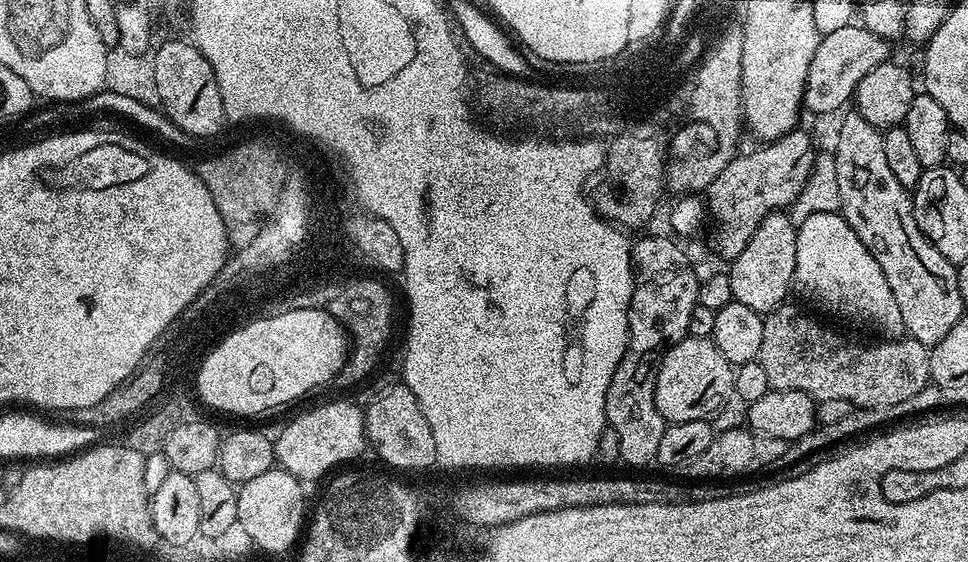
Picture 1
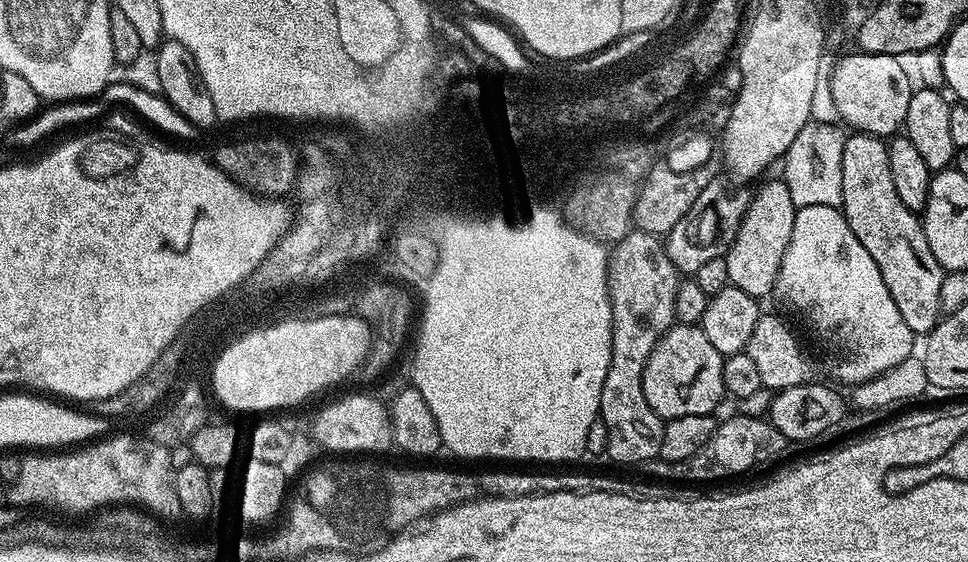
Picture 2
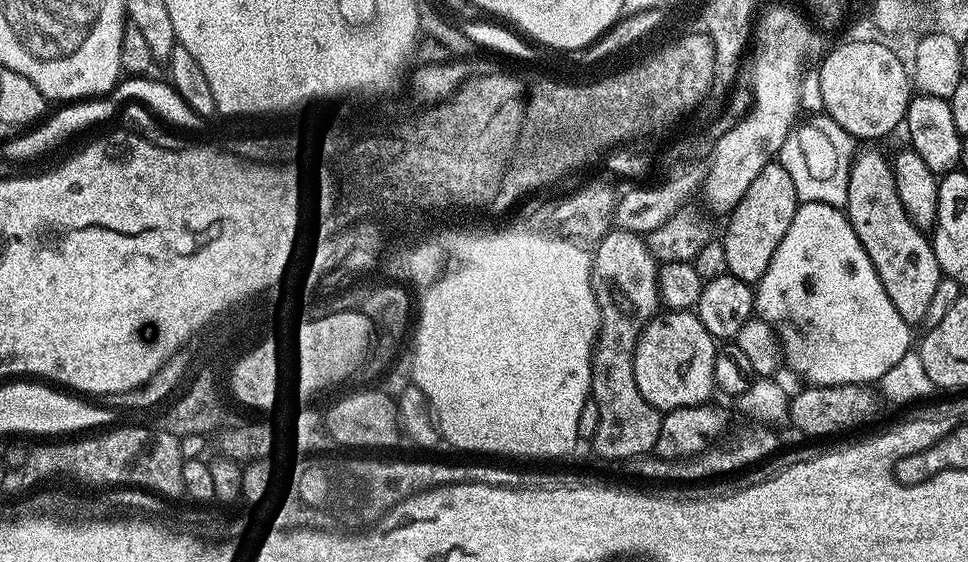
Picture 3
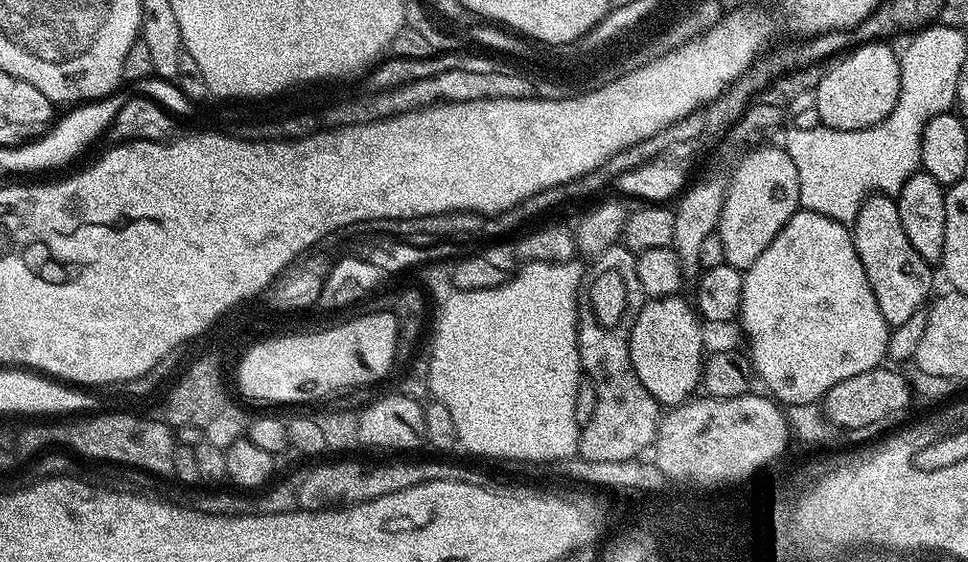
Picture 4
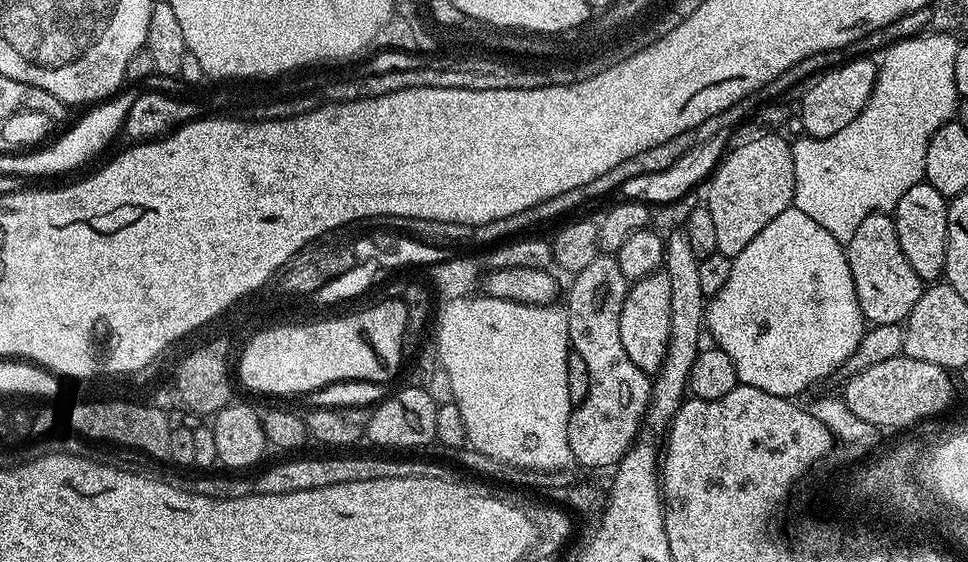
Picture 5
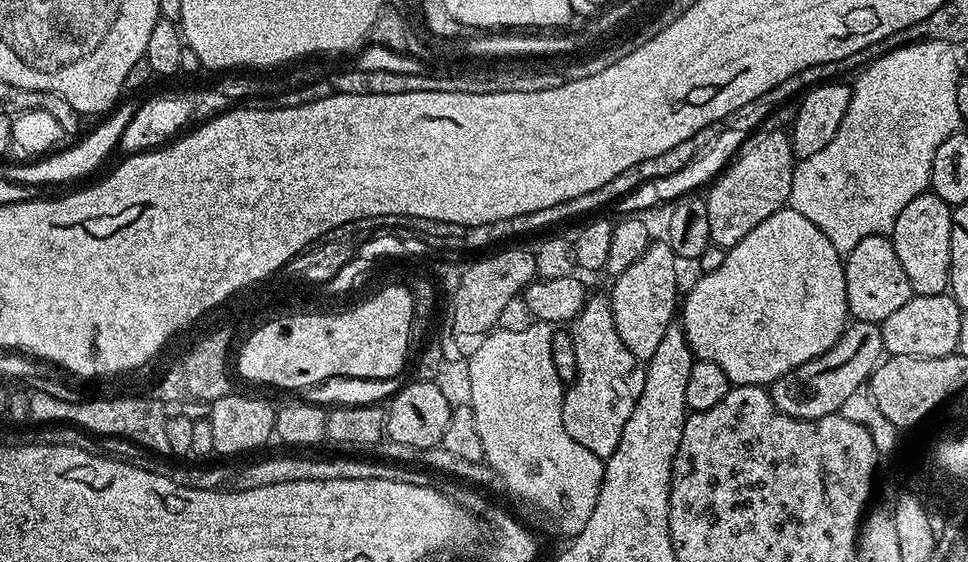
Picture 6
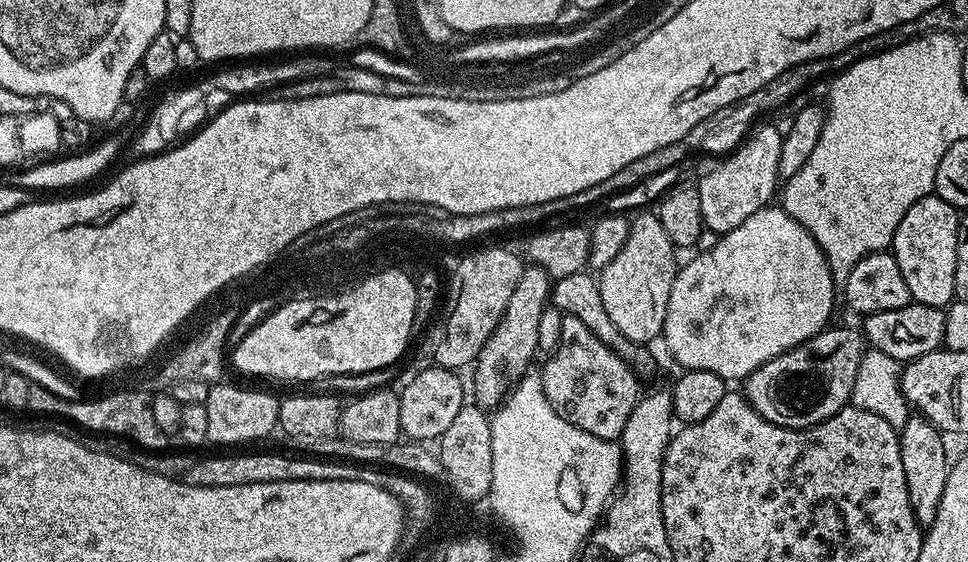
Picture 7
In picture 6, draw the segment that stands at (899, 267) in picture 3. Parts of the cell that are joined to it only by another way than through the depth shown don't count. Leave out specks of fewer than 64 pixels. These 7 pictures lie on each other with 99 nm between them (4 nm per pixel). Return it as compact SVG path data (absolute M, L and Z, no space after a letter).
M887 235L862 238L862 242L858 242L858 246L854 246L854 250L846 253L844 277L846 278L848 315L853 321L861 320L878 326L914 295L910 286L910 278L906 278L906 270L902 270L902 262L898 262L898 254L894 254L894 246Z

